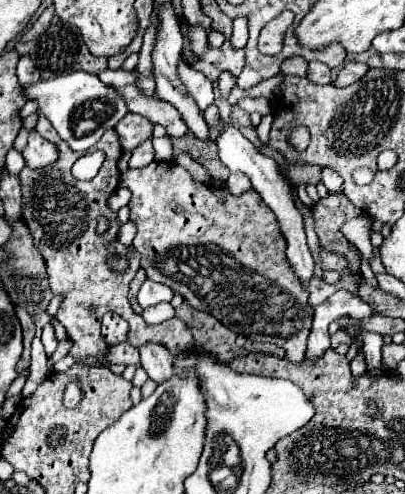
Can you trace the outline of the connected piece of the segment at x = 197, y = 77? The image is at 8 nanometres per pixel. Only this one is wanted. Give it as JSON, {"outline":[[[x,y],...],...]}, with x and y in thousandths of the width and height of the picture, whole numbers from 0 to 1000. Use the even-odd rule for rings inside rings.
{"outline":[[[447,107],[447,115],[442,115],[437,152],[442,152],[447,168],[457,172],[462,188],[481,200],[486,217],[491,217],[496,225],[506,225],[506,221],[526,209],[526,172],[521,172],[521,164],[511,164],[511,156],[506,156],[501,148],[481,144],[481,140],[462,128],[457,107]]]}

